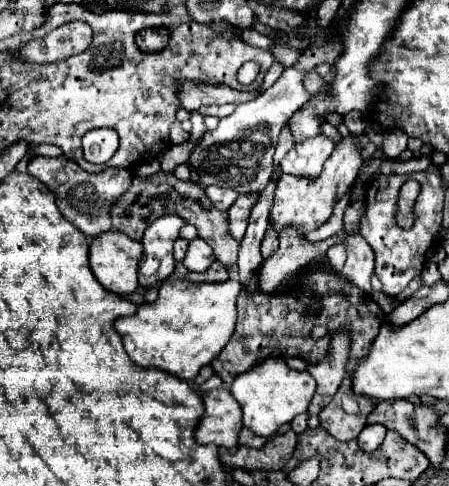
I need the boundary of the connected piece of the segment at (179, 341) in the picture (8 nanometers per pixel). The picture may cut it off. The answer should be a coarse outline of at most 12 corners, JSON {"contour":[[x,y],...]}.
{"contour":[[172,278],[114,328],[180,380],[234,332],[240,282]]}

